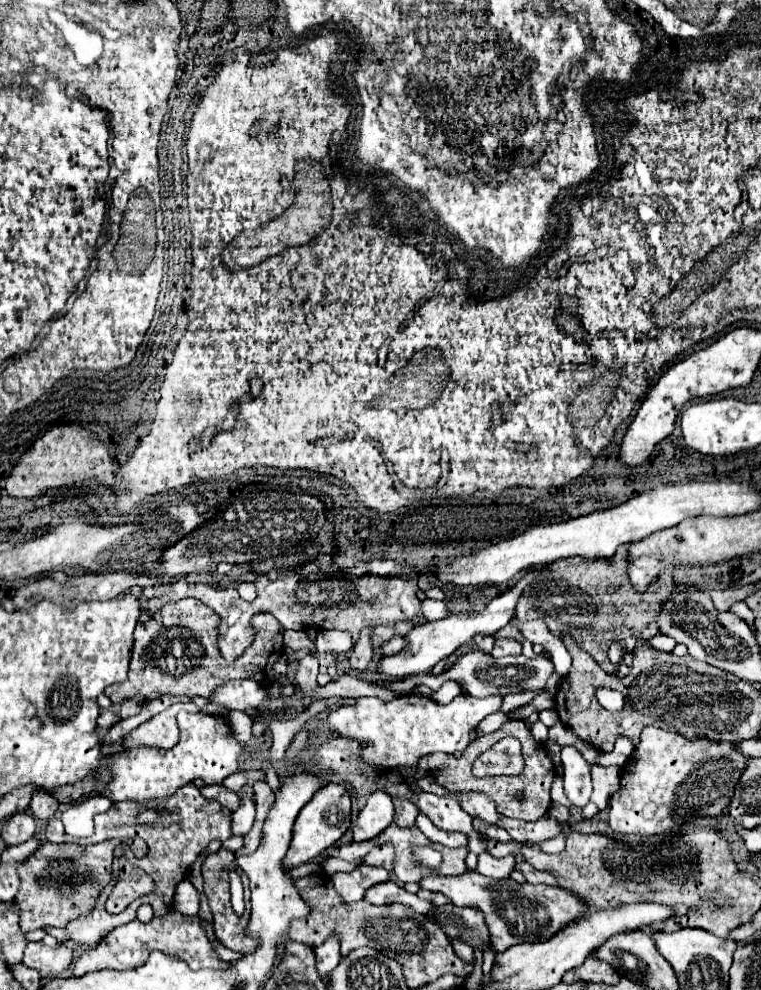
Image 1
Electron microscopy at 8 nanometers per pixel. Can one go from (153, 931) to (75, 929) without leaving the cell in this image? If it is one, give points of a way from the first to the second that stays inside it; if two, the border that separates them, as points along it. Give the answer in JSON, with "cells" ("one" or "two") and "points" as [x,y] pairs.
{"cells":"two","points":[[115,929],[117,927],[126,925],[131,921],[134,921],[136,918]]}

